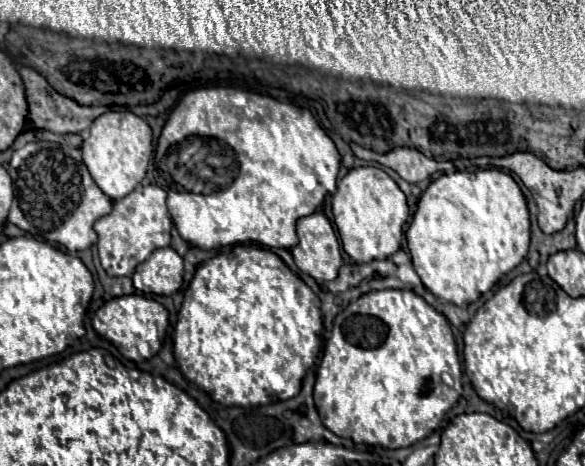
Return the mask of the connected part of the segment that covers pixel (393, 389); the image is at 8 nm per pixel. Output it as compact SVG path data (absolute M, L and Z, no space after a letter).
M402 289L367 292L335 318L313 388L315 406L325 428L355 444L371 444L391 450L407 448L437 430L461 392L461 364L447 318L415 292Z

